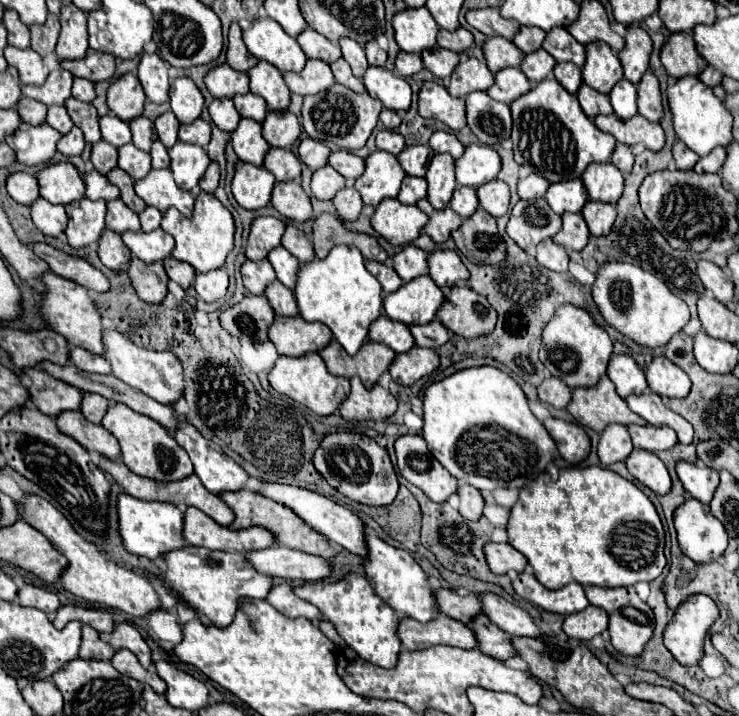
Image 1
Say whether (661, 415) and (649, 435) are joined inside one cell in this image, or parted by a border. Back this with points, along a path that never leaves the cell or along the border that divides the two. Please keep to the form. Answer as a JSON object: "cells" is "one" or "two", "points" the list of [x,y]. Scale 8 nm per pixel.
{"cells":"two","points":[[648,423],[654,424],[658,427],[672,428],[676,432],[678,443]]}

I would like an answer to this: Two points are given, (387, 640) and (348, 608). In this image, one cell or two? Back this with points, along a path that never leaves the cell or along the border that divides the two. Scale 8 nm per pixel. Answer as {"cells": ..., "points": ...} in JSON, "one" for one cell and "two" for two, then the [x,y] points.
{"cells":"one","points":[[346,614]]}

